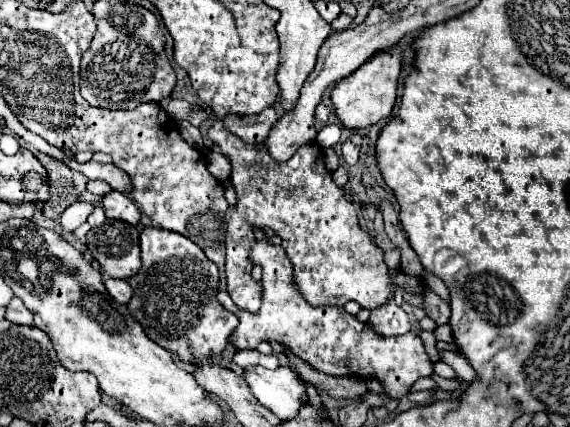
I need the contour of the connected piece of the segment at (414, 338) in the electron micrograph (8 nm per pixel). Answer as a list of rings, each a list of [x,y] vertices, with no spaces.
[[[256,241],[250,249],[250,261],[262,267],[262,307],[258,313],[238,309],[226,291],[222,277],[218,289],[218,301],[222,301],[222,305],[240,321],[230,337],[230,343],[236,349],[256,349],[256,345],[262,341],[278,341],[288,345],[296,357],[320,373],[334,377],[378,377],[378,381],[384,383],[386,393],[394,399],[406,395],[420,377],[432,375],[432,363],[418,335],[404,333],[400,337],[380,337],[368,323],[360,323],[342,307],[310,305],[292,281],[292,265],[280,245]]]

